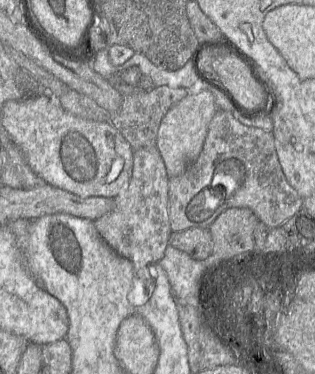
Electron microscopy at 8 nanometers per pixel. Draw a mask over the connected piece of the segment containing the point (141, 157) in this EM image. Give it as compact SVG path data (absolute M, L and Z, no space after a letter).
M156 146L134 150L130 180L115 198L114 209L94 220L103 241L128 259L137 272L141 265L158 263L164 256L172 233L169 221L169 176Z

